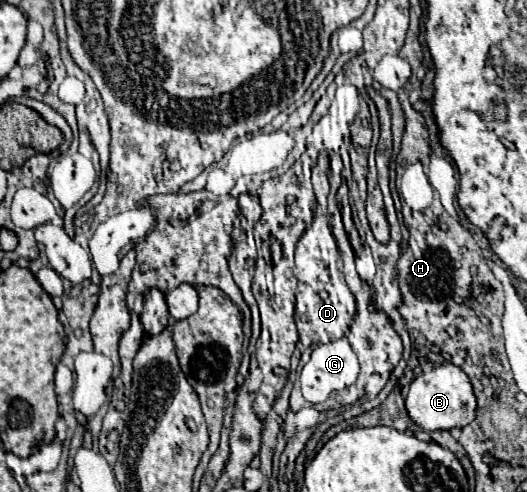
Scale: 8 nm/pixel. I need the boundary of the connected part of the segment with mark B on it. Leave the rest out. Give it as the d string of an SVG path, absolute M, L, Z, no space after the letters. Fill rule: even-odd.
M440 364L430 372L416 376L406 396L406 410L410 418L424 430L450 430L464 428L476 416L476 396L472 392L470 378L460 366Z

